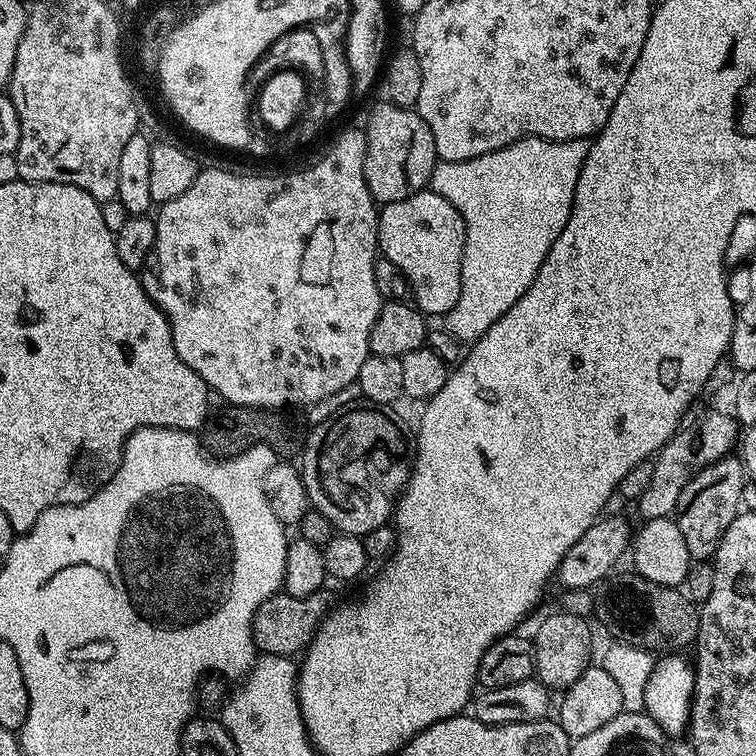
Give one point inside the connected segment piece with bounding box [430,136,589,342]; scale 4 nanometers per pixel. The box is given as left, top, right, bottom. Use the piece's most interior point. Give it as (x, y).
(514, 202)

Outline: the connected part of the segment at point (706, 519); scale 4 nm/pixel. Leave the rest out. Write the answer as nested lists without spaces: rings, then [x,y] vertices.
[[[729,454],[723,460],[714,462],[703,468],[699,474],[682,490],[676,503],[674,519],[678,530],[682,530],[682,539],[686,541],[686,550],[690,550],[693,561],[711,561],[716,555],[720,539],[726,534],[730,522],[740,515],[742,505],[740,499],[744,496],[746,473],[743,459]]]

